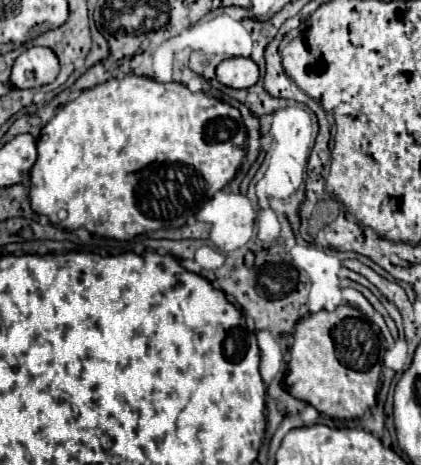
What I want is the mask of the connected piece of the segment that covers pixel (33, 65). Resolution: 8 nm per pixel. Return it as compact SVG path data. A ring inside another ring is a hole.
M29 48L21 54L21 88L41 88L59 74L59 60L49 48Z

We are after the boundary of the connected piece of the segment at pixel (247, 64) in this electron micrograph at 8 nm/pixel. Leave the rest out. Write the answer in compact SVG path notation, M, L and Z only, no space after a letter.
M229 58L217 66L217 78L229 88L251 88L259 80L259 68L251 58Z

